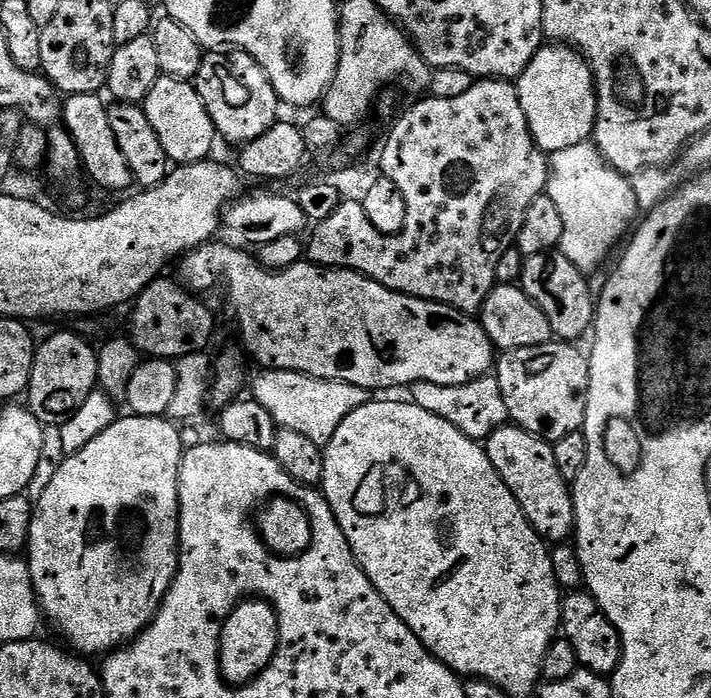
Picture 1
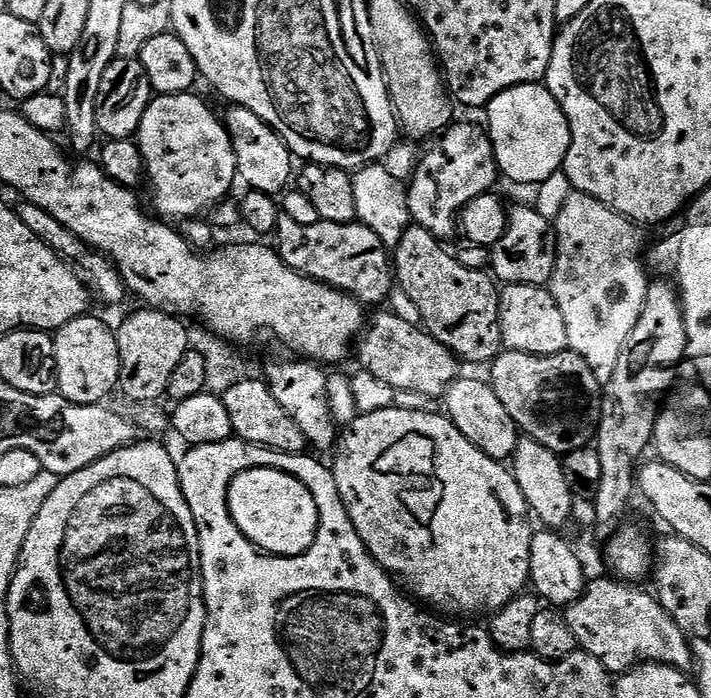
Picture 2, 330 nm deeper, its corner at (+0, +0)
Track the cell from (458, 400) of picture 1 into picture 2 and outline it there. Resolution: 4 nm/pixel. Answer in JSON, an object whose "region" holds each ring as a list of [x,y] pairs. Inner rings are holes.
{"region":[[[391,310],[380,311],[384,312],[378,313],[373,320],[371,317],[366,331],[359,337],[359,367],[383,382],[388,382],[401,393],[417,392],[420,396],[443,397],[448,387],[461,379],[460,357],[446,346],[442,346],[442,342],[435,340],[420,324],[404,322]]]}

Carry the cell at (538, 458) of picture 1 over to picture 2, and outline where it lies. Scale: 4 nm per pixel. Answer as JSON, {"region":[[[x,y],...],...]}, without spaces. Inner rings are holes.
{"region":[[[461,378],[456,380],[448,387],[447,400],[446,415],[448,419],[471,444],[478,446],[478,450],[485,452],[491,460],[511,461],[518,442],[522,438],[522,433],[517,428],[514,418],[510,418],[506,406],[502,406],[502,401],[499,400],[498,394],[487,379],[467,380],[467,378]]]}

